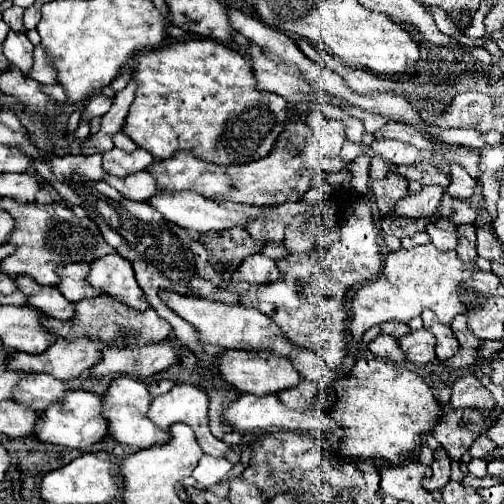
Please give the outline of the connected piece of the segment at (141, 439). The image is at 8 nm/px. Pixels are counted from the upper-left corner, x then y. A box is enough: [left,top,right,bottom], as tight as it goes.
[102,376,170,448]

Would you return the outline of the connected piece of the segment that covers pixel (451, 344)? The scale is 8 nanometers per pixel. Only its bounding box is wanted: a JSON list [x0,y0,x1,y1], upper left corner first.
[422,310,458,360]

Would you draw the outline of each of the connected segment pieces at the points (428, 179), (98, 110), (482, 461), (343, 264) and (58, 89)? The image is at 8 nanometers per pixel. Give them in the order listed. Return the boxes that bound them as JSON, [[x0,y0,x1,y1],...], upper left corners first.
[[396,164,450,190],[82,94,112,120],[468,458,488,478],[238,200,382,370],[42,84,66,104]]

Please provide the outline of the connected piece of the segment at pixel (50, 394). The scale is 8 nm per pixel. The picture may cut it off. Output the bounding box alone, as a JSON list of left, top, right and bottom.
[14,374,66,412]

